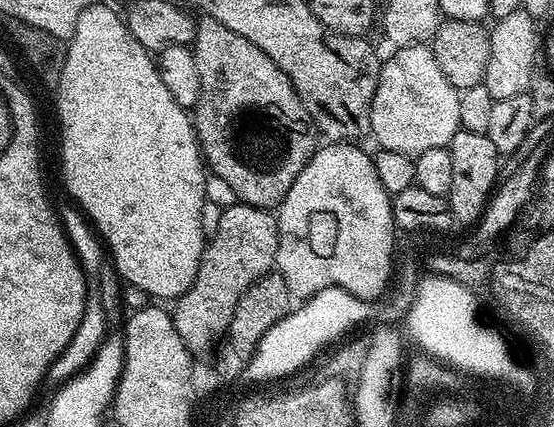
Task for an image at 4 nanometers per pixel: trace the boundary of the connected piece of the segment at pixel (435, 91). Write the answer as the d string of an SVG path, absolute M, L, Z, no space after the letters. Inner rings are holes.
M427 44L404 46L397 48L388 61L381 64L377 89L370 109L371 138L381 150L404 153L410 158L424 153L427 149L449 146L452 137L461 128L460 119L460 93L437 64L434 50Z

